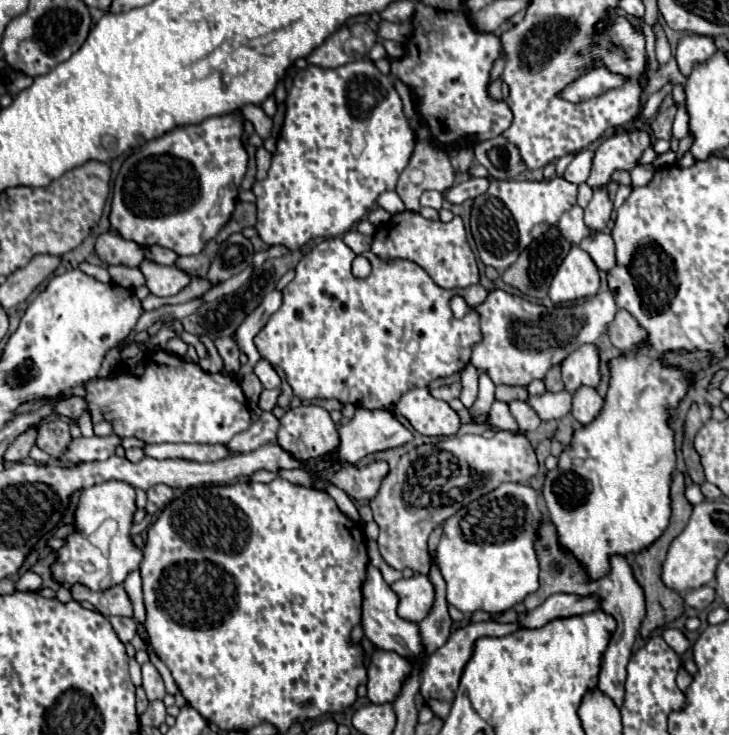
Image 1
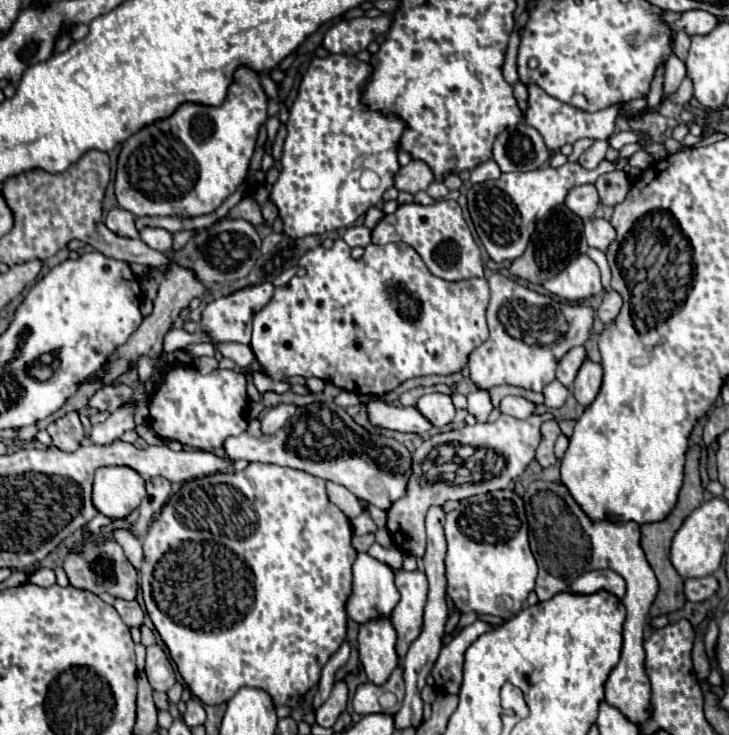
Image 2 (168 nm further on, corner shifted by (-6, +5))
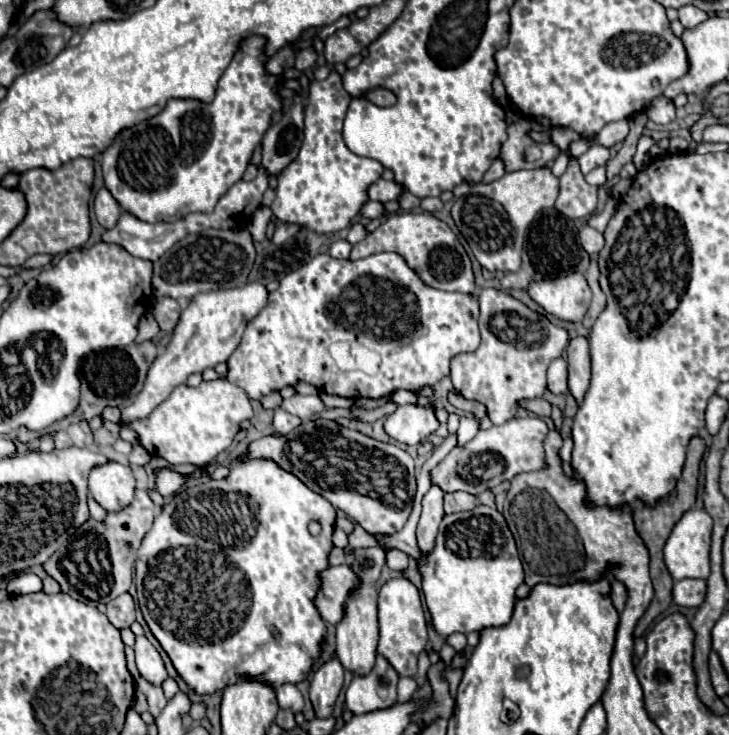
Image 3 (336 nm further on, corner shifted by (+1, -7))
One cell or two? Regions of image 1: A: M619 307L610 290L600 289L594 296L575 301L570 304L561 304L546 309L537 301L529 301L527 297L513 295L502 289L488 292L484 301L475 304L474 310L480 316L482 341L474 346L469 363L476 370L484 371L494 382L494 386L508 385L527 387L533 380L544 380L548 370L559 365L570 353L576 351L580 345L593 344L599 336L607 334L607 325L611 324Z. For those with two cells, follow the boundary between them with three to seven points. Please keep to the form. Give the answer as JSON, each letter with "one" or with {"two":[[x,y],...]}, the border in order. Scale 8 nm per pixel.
{"A":"one"}

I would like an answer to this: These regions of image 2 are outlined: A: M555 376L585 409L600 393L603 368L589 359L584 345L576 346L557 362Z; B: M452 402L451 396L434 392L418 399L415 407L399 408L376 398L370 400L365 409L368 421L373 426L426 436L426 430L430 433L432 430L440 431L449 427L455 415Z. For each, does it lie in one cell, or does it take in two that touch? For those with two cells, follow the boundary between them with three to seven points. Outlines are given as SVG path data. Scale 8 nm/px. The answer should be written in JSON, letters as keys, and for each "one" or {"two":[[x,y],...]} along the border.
{"A":{"two":[[589,359],[579,367],[570,385],[570,390]]},"B":{"two":[[414,407],[424,418],[434,429]]}}

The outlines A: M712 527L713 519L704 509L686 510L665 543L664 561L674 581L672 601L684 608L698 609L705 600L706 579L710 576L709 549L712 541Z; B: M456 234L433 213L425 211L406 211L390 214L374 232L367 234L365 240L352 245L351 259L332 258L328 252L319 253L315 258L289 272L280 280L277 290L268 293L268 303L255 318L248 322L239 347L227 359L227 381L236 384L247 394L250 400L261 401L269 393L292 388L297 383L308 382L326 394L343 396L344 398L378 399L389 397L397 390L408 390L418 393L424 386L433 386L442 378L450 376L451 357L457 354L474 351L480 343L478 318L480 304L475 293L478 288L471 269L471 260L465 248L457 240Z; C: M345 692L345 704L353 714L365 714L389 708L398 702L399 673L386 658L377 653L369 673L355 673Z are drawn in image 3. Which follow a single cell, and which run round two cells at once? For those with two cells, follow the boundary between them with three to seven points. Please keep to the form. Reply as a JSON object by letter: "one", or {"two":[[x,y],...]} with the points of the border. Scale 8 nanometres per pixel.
{"A":{"two":[[705,580],[697,577],[685,577],[674,581]]},"B":{"two":[[349,259],[359,259],[380,251],[395,251],[424,283],[443,290],[473,295]]},"C":"one"}

